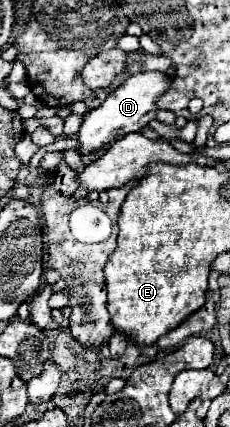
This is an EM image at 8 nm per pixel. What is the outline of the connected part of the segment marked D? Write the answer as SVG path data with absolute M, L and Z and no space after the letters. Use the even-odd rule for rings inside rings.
M138 72L132 74L124 84L120 84L104 102L102 106L90 110L80 126L82 134L78 132L78 152L88 154L96 152L98 148L106 146L108 142L114 142L116 138L126 136L128 132L140 132L154 116L156 116L156 102L158 98L172 86L174 78L164 72Z

